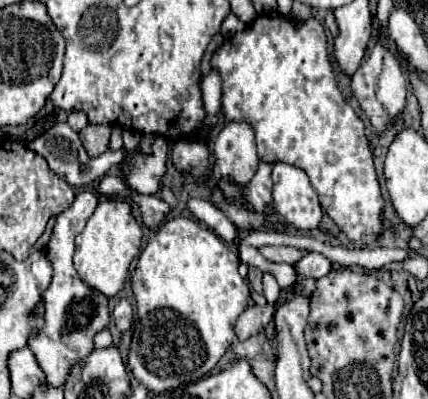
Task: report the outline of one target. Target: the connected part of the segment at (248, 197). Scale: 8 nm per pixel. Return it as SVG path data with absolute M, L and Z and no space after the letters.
M261 162L253 180L249 182L249 186L245 186L245 190L241 186L233 186L227 180L219 182L219 188L229 196L229 198L239 198L247 204L251 204L255 210L259 212L271 212L273 210L273 198L271 198L271 164Z

